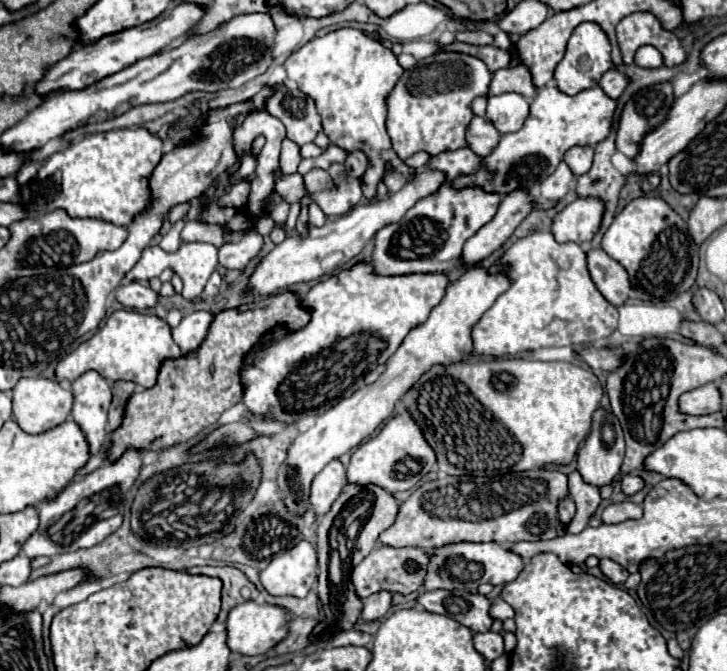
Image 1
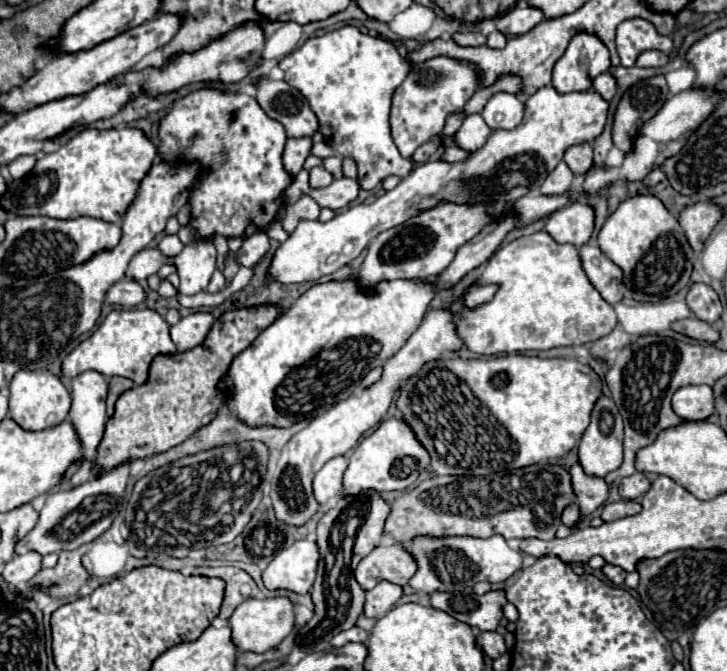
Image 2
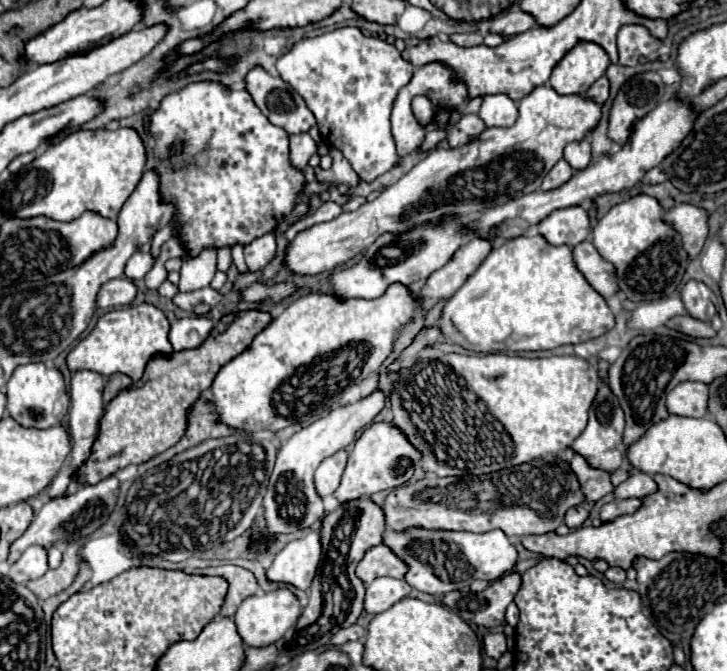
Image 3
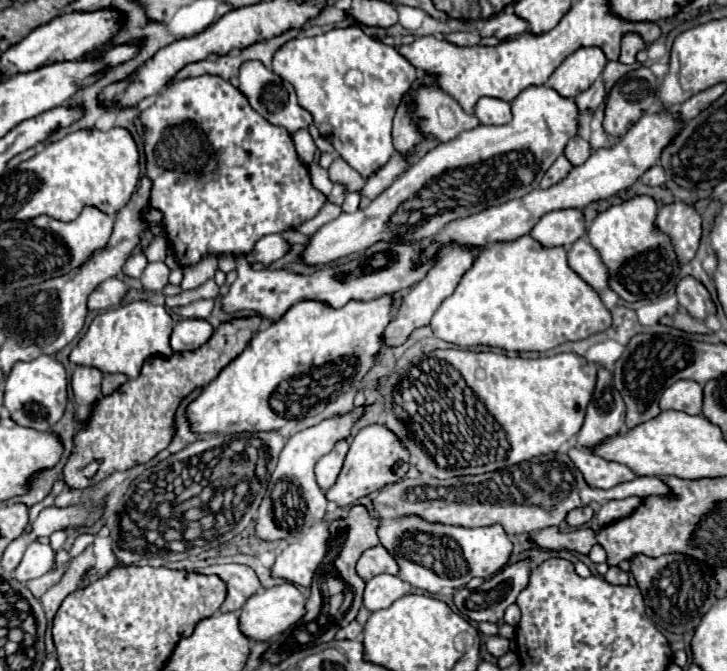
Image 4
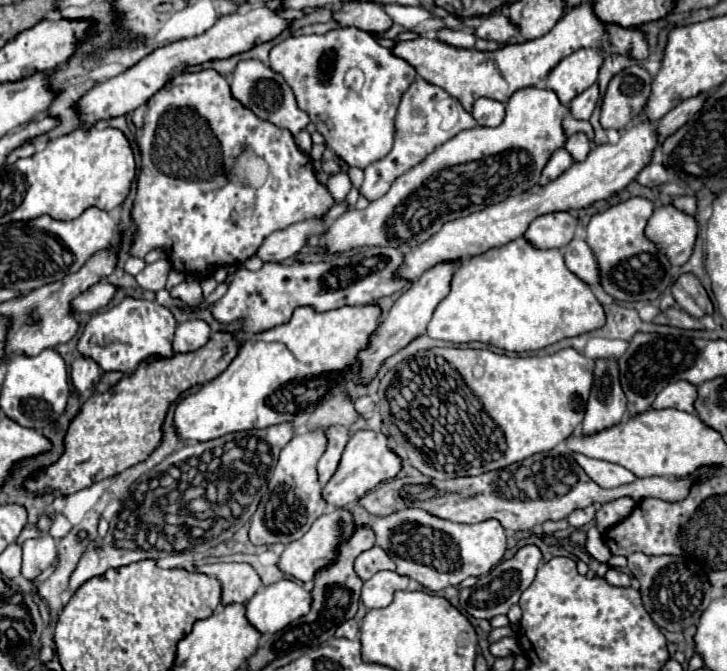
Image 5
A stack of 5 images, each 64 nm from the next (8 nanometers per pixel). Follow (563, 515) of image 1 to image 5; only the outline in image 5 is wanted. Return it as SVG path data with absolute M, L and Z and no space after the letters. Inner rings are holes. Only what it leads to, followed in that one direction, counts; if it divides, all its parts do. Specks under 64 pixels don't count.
M588 506L588 508L582 508L582 510L574 510L574 512L568 516L568 524L574 526L574 528L580 528L580 526L592 522L594 514L596 514L594 506Z

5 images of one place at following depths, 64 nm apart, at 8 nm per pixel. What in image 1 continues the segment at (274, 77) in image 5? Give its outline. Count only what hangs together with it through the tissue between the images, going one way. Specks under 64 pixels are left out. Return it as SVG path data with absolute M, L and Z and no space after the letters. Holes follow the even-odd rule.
M272 86L272 94L266 98L264 110L278 118L286 126L286 136L300 146L312 142L314 136L322 132L322 120L314 102L296 86Z

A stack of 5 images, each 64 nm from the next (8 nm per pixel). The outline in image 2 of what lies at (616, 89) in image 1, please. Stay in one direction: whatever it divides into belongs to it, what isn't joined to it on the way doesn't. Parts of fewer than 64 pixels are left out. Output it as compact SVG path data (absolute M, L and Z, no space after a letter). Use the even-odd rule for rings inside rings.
M604 72L592 82L592 90L598 92L604 100L612 100L612 96L616 92L616 80L612 78L610 72Z

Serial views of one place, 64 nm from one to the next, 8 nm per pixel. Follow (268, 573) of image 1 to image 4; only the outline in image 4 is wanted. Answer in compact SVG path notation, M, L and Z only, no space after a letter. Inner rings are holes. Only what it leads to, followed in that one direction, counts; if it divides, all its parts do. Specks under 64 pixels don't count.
M330 520L316 522L308 534L292 542L282 554L276 556L272 574L298 586L310 586L316 568L326 556L326 540L330 538Z

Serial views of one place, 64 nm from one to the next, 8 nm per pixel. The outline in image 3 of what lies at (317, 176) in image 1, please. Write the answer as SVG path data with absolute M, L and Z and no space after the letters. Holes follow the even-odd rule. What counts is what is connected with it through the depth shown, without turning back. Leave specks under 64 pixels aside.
M334 152L333 164L330 170L322 170L322 168L316 168L316 176L318 180L324 180L324 182L336 182L336 184L350 184L352 188L358 186L360 178L358 174L352 170L350 162L346 158L342 158L342 154Z

